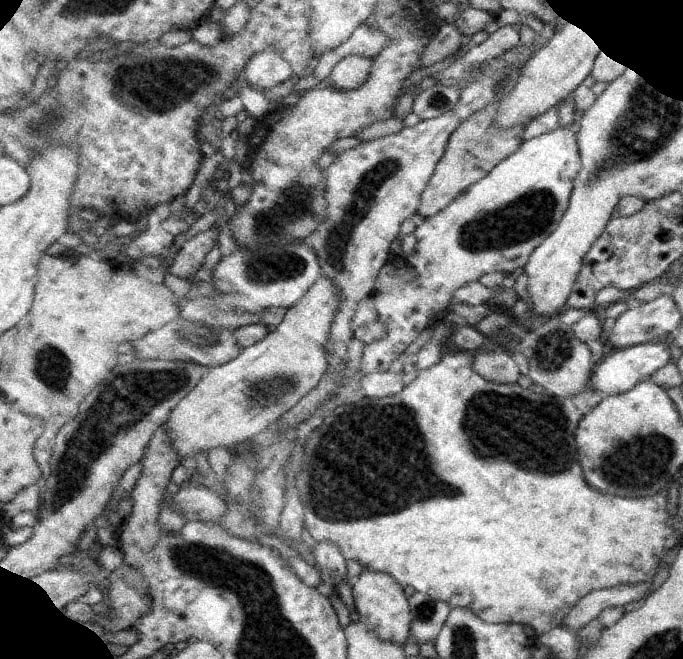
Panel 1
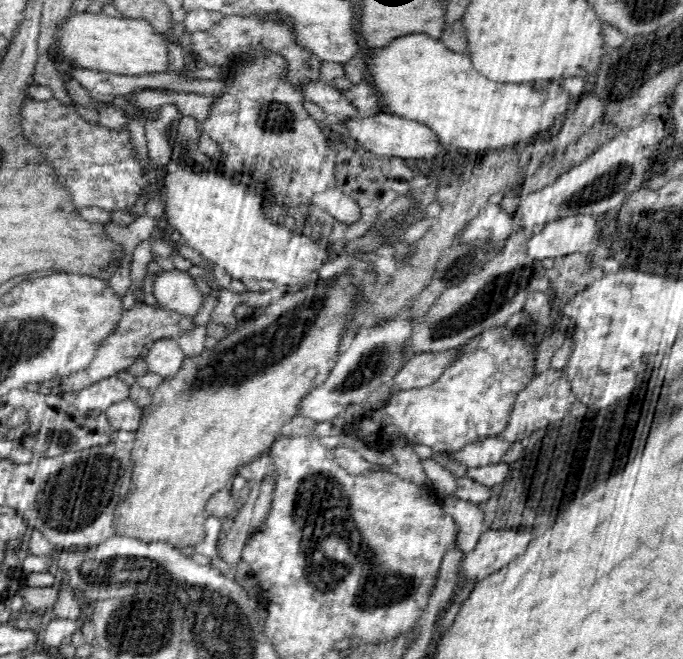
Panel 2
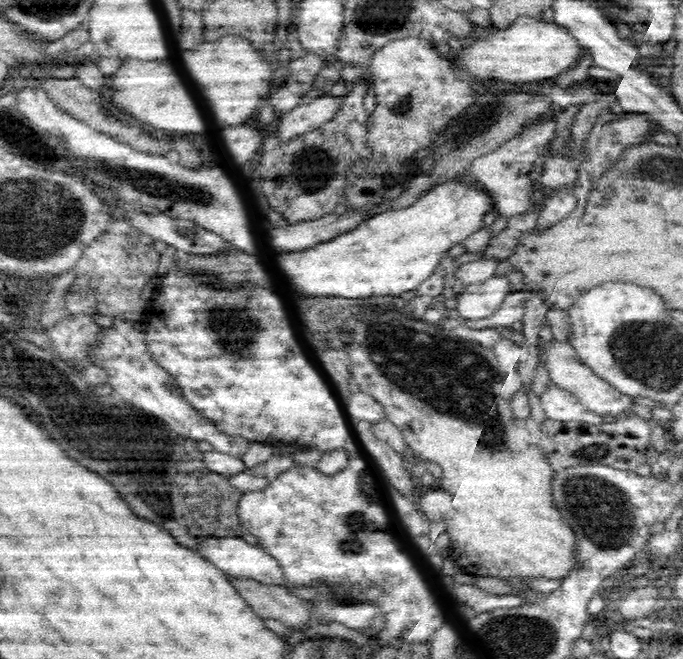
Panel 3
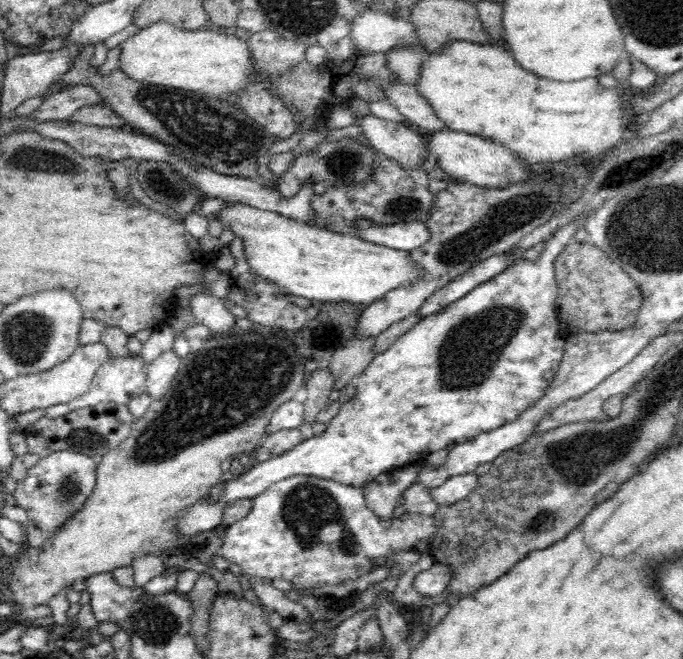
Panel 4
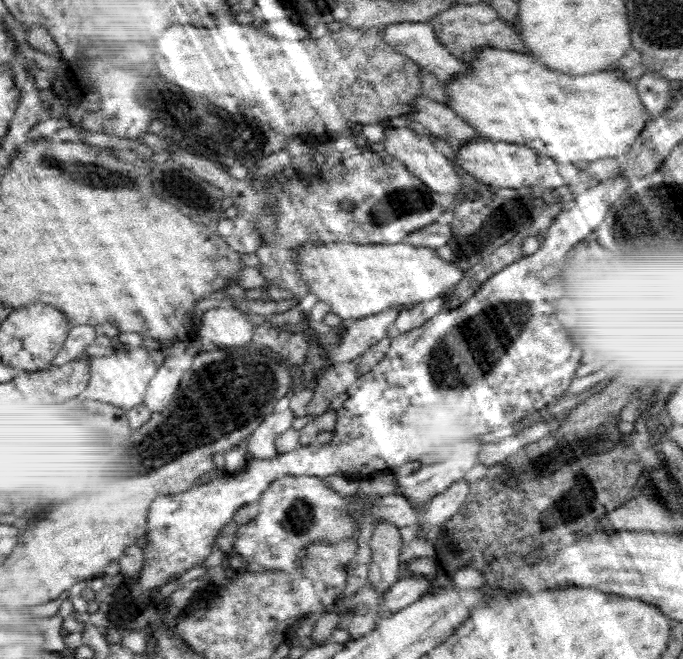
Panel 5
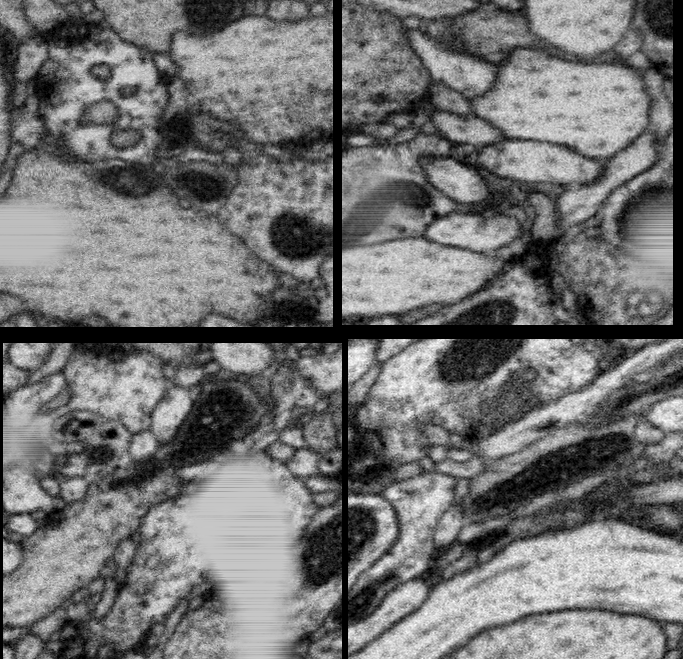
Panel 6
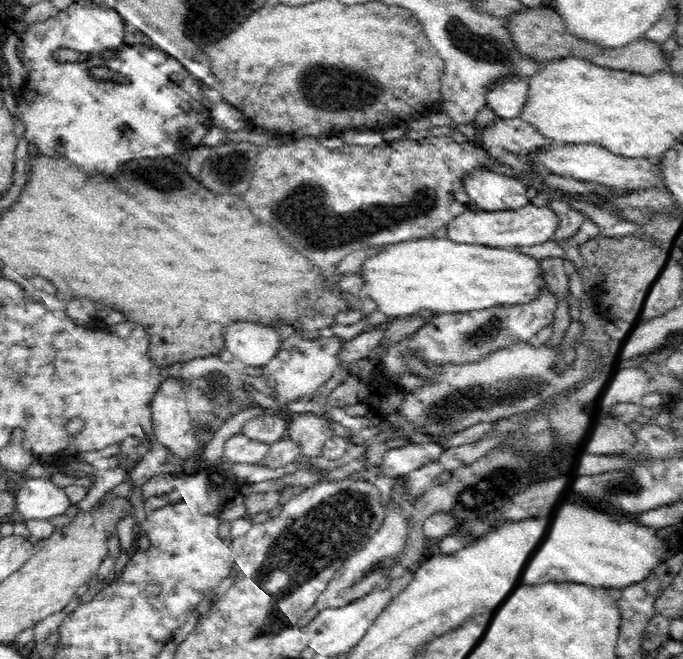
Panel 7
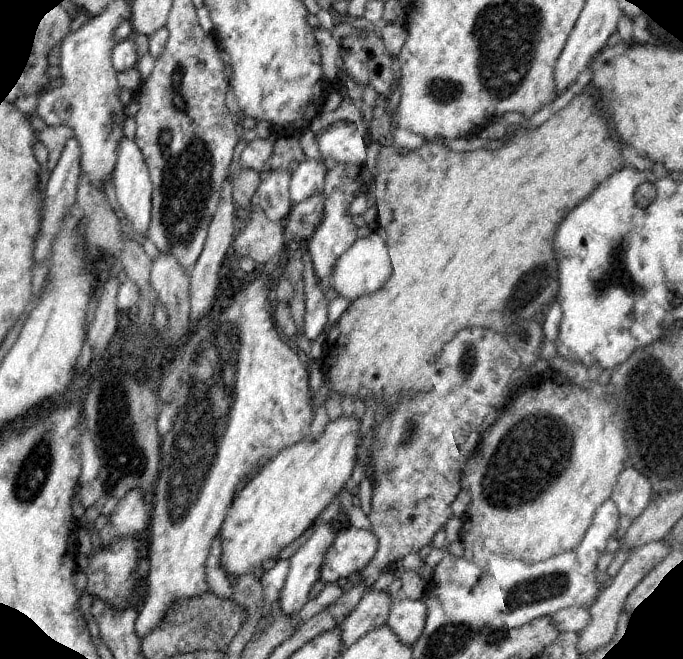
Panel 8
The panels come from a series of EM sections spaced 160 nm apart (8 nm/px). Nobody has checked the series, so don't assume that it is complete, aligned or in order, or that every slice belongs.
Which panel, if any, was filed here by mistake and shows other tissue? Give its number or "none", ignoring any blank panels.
1

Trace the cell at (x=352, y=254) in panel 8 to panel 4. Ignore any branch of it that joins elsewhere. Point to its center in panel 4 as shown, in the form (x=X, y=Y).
(x=207, y=310)

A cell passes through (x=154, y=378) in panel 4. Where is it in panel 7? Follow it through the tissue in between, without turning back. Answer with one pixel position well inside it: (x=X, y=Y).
(x=172, y=430)

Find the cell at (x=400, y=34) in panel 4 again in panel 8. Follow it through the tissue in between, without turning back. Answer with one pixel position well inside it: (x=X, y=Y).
(x=407, y=617)

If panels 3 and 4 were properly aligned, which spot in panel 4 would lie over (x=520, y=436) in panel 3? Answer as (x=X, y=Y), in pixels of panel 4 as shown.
(x=145, y=420)

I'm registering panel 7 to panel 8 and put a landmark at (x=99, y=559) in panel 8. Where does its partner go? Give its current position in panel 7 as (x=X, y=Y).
(x=640, y=383)

